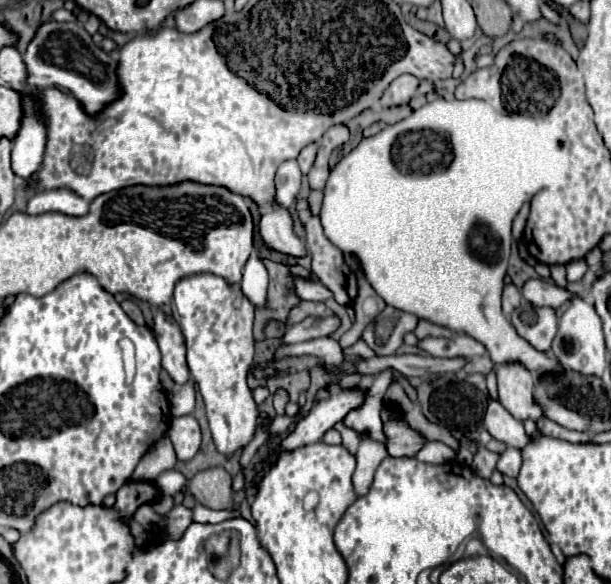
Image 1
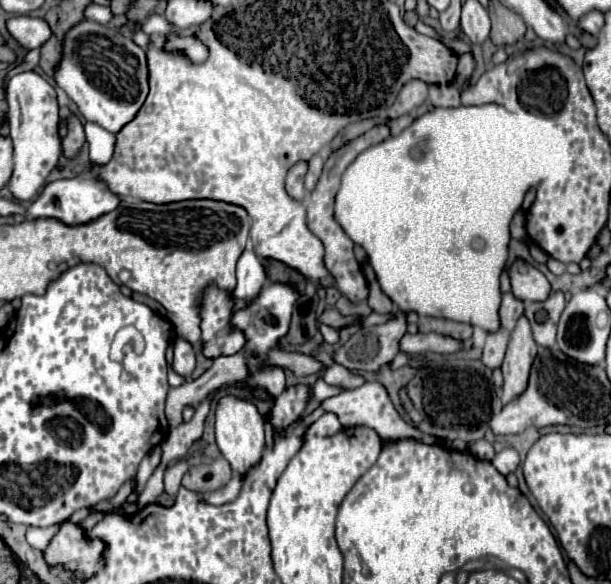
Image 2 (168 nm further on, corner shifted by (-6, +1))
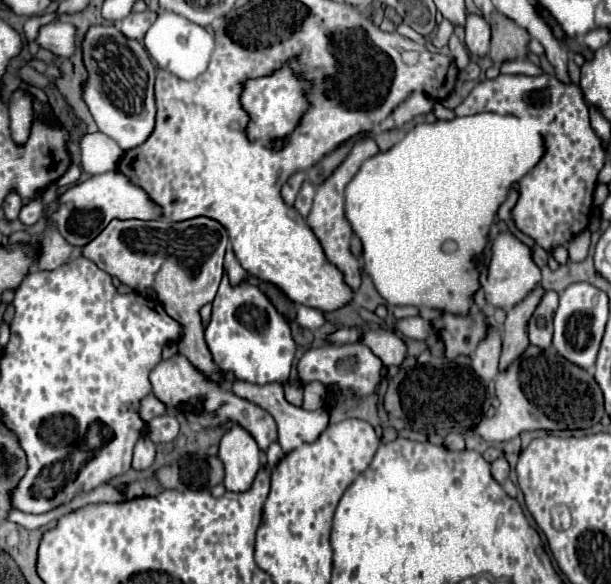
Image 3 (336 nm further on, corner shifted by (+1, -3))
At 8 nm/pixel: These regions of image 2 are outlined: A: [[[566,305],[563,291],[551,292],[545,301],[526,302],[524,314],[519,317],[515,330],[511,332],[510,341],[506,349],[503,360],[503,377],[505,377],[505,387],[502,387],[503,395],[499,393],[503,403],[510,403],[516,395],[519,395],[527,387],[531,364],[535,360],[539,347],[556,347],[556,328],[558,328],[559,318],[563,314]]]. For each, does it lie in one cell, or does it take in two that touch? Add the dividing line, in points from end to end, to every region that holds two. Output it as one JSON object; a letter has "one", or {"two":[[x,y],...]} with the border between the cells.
{"A":{"two":[[524,313],[531,327],[533,340],[539,346]]}}

